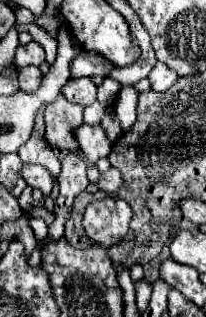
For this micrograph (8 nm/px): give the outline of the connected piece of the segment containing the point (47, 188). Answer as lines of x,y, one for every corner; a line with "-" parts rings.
22,165
20,175
30,187
40,189
44,195
50,195
54,181
48,169
42,169
42,165

